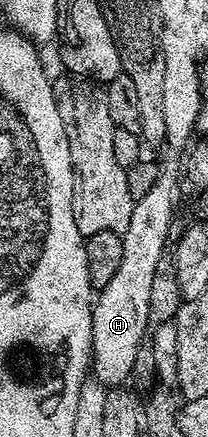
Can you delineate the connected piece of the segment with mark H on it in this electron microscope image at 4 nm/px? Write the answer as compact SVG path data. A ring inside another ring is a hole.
M123 248L122 263L118 266L118 270L114 274L114 278L108 280L106 285L103 287L102 296L97 297L97 300L93 303L92 309L92 359L90 361L90 366L92 369L92 374L95 379L100 380L105 386L120 386L123 385L124 381L129 374L135 371L137 354L140 352L140 345L145 341L146 336L144 336L146 330L149 331L150 325L148 322L149 318L149 300L150 291L153 289L154 278L156 277L157 264L161 257L165 255L166 250L163 248Z

